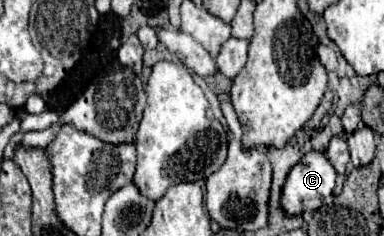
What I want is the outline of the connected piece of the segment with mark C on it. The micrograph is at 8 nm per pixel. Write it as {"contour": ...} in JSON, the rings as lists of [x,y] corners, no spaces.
{"contour":[[[307,153],[291,169],[281,195],[281,205],[287,215],[315,211],[331,197],[335,187],[335,169],[325,153]]]}

